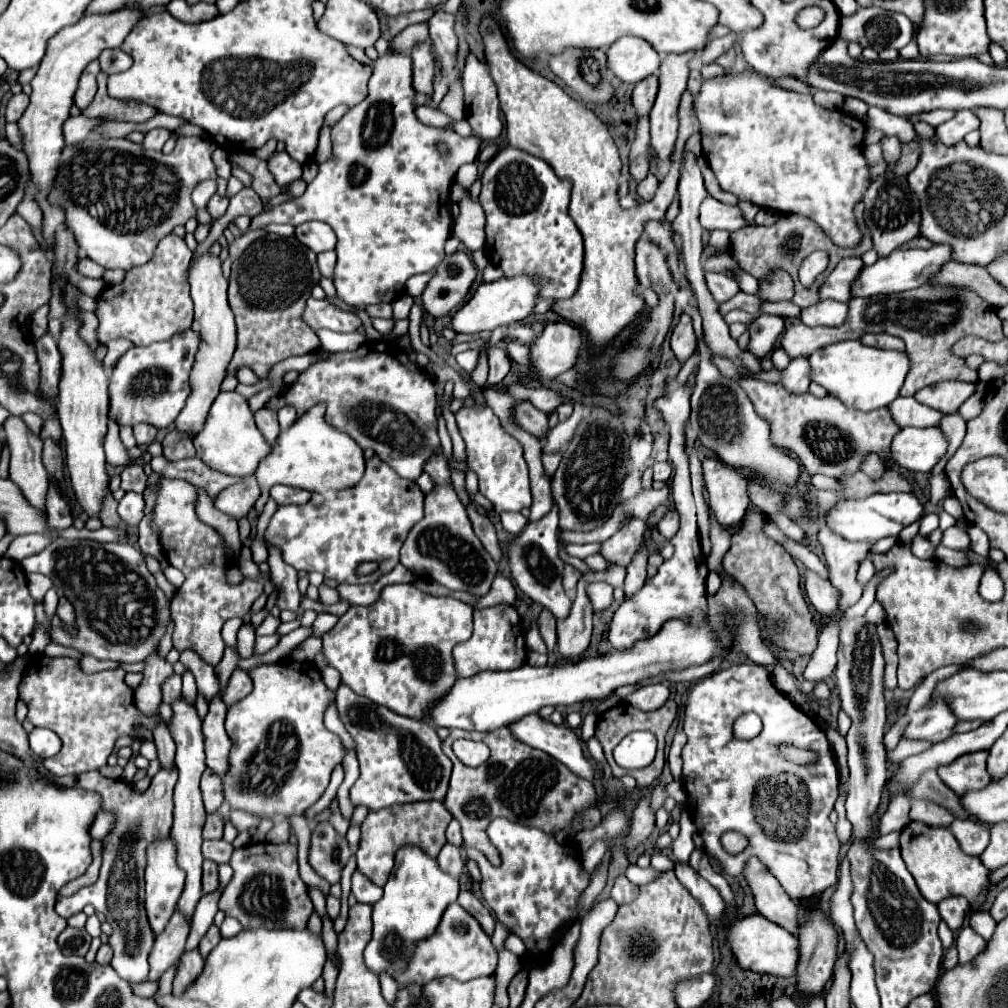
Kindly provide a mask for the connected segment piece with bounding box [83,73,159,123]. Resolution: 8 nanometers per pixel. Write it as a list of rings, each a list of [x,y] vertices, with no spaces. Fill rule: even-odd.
[[[105,73],[97,75],[97,95],[91,103],[91,107],[83,109],[85,117],[95,117],[95,119],[107,119],[107,121],[131,121],[131,123],[145,123],[151,117],[155,117],[159,111],[155,107],[149,107],[145,103],[137,101],[123,101],[123,99],[113,99],[107,95],[107,85],[105,85]]]

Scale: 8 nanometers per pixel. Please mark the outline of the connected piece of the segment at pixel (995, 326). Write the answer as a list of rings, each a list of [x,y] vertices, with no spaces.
[[[923,285],[913,291],[877,295],[869,299],[851,299],[849,317],[841,327],[807,327],[803,323],[793,323],[785,329],[779,347],[791,357],[809,357],[815,349],[827,347],[839,341],[861,339],[865,333],[887,333],[901,337],[907,343],[907,355],[911,355],[911,369],[905,377],[901,397],[915,395],[919,389],[939,383],[939,381],[965,381],[973,383],[975,371],[969,371],[963,359],[951,355],[951,345],[965,335],[979,335],[987,341],[1001,341],[1001,319],[995,315],[993,307],[981,301],[969,289],[935,289],[933,285]]]

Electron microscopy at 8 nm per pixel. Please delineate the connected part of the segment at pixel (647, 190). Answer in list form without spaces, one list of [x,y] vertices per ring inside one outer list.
[[[649,173],[649,175],[639,183],[637,193],[639,193],[639,197],[641,197],[643,201],[649,201],[649,199],[653,199],[655,189],[657,189],[657,177],[655,177],[653,173]]]

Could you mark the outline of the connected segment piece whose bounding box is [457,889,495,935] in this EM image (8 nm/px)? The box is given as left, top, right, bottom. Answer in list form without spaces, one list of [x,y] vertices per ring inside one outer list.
[[[463,889],[461,893],[459,893],[459,899],[457,899],[473,917],[477,917],[477,921],[481,923],[481,927],[489,933],[489,935],[493,935],[493,929],[495,929],[495,919],[493,919],[493,915],[489,913],[489,909],[473,895],[473,891],[469,891],[469,889]]]

